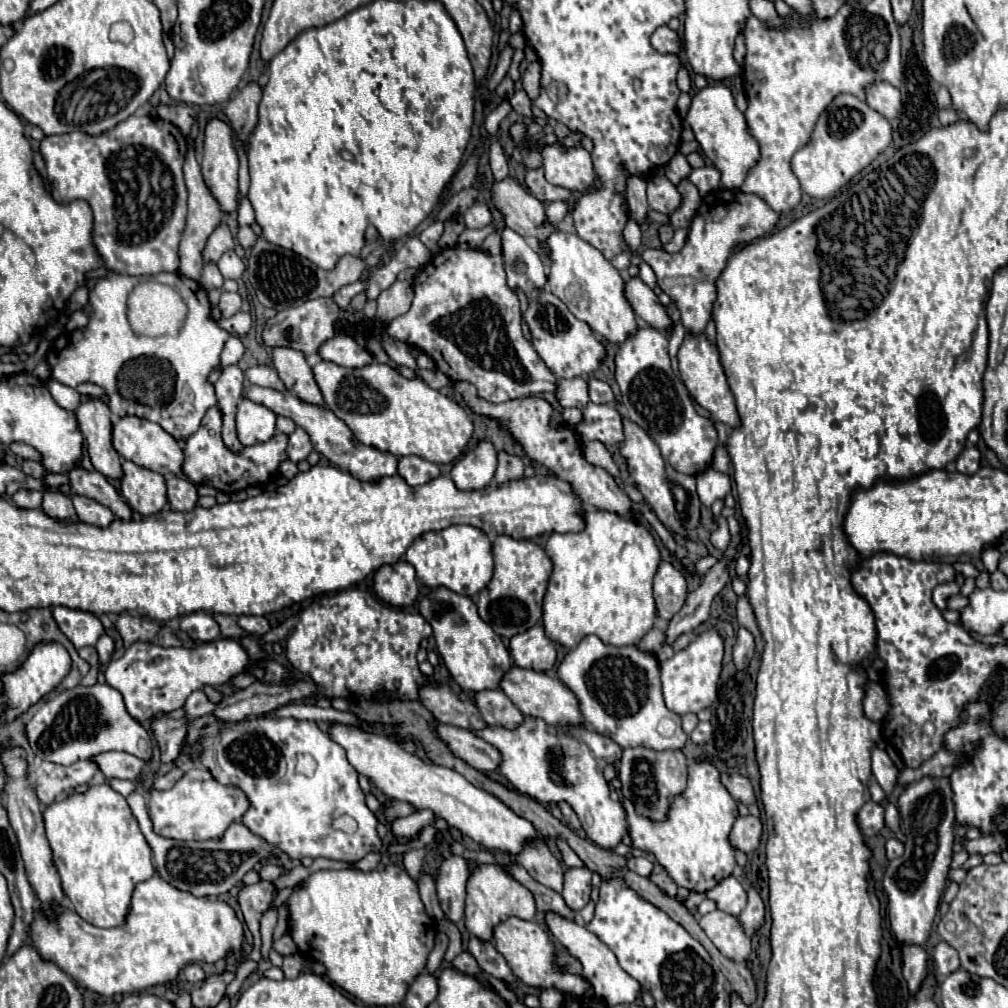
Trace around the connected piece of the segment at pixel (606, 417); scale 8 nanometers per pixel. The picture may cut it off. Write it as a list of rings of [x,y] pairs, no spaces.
[[[588,404],[584,410],[584,422],[572,426],[582,442],[600,440],[602,444],[622,444],[624,442],[624,426],[622,414],[614,404]]]

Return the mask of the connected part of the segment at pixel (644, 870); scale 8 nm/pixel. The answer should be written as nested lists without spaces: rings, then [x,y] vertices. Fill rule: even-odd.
[[[630,858],[628,862],[626,862],[626,868],[628,870],[632,870],[632,872],[636,872],[636,874],[640,874],[640,876],[650,876],[652,874],[652,868],[654,868],[654,864],[648,860],[648,858]]]

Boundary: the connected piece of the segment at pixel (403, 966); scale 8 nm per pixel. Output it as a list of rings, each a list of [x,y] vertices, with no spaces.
[[[390,864],[382,870],[318,870],[306,878],[302,888],[294,888],[288,898],[288,926],[290,936],[302,954],[322,962],[328,968],[328,978],[350,992],[368,1006],[400,1004],[406,996],[410,982],[426,968],[428,954],[434,946],[436,924],[424,912],[416,882],[406,870]]]

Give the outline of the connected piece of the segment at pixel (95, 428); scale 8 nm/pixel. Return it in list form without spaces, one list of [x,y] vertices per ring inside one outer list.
[[[94,398],[82,402],[76,408],[76,416],[94,468],[108,478],[122,478],[120,454],[112,446],[110,408],[102,400]]]

